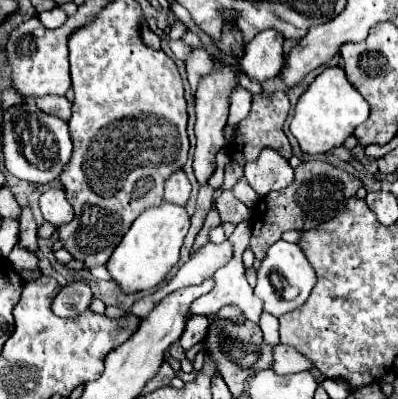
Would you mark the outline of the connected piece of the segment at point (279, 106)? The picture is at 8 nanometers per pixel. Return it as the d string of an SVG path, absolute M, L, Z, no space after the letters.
M272 92L272 94L268 94L268 96L254 96L254 98L252 98L250 114L236 126L234 142L228 146L228 156L230 156L230 160L234 160L238 166L244 166L244 164L256 160L258 154L260 154L264 148L280 150L280 154L288 160L288 158L292 156L292 146L290 146L288 138L286 138L284 132L282 132L284 120L286 120L286 116L288 116L288 108L290 108L290 102L288 102L288 96L286 96L284 92Z

